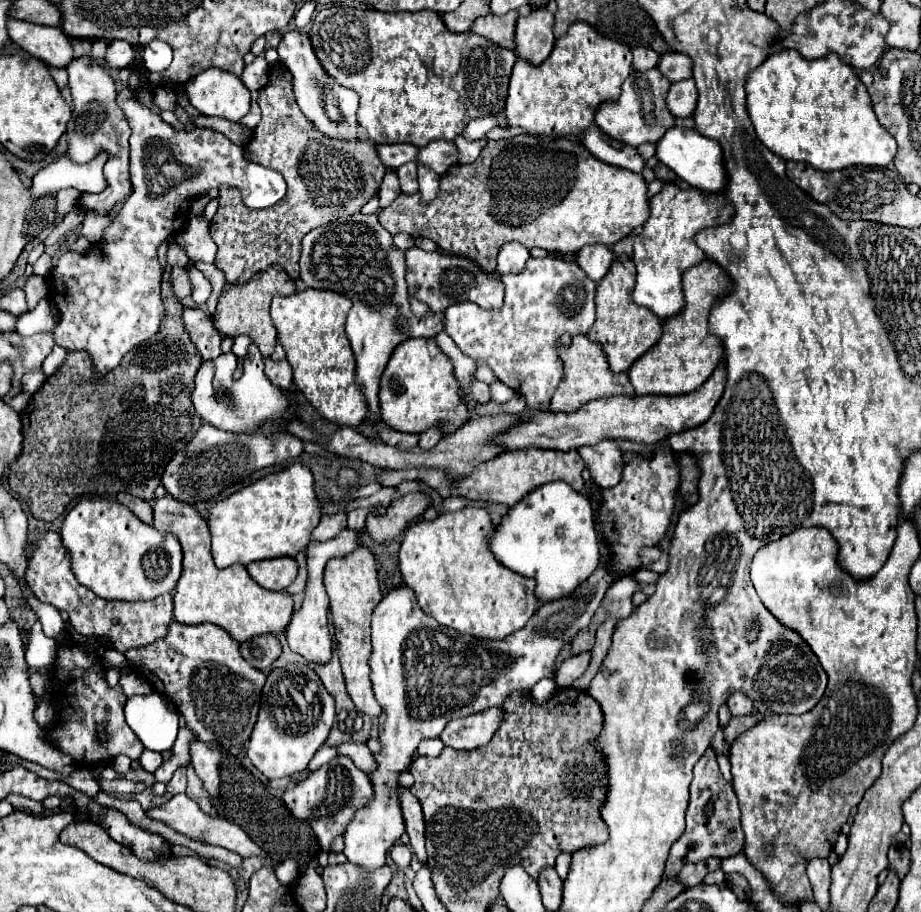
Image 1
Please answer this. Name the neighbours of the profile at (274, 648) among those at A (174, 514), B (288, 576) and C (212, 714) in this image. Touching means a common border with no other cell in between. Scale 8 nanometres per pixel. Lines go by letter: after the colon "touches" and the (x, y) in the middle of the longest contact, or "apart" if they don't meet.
A: touches (259, 635)
B: apart
C: touches (248, 662)

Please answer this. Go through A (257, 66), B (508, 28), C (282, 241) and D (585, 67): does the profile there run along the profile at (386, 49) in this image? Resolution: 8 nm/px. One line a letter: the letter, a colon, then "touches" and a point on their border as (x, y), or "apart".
A: apart
B: touches (490, 40)
C: touches (369, 140)
D: touches (508, 85)

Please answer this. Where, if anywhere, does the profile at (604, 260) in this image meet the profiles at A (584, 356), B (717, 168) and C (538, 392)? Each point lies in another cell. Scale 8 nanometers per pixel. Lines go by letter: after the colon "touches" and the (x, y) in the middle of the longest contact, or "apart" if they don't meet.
A: apart
B: apart
C: touches (585, 273)

